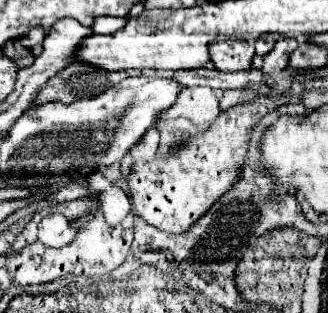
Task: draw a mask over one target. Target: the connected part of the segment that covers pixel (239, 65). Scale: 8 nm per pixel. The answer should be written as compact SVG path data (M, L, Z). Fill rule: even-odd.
M224 41L224 43L210 45L210 55L212 55L214 67L218 71L226 71L226 73L250 69L254 53L256 53L254 45L246 43L246 41Z

